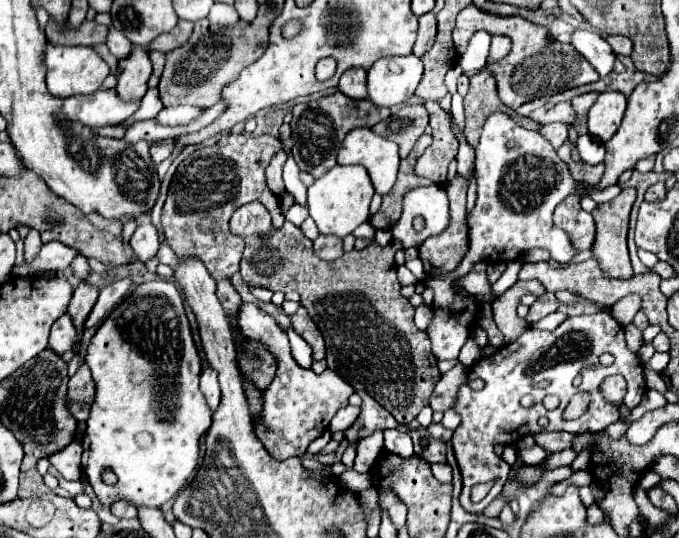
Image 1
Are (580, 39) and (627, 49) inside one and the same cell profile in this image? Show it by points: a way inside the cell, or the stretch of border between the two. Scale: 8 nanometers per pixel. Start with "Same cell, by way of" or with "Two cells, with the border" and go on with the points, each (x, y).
Two cells, with the border (606, 37), (607, 43), (609, 43), (611, 49), (614, 51), (614, 54), (617, 57)

